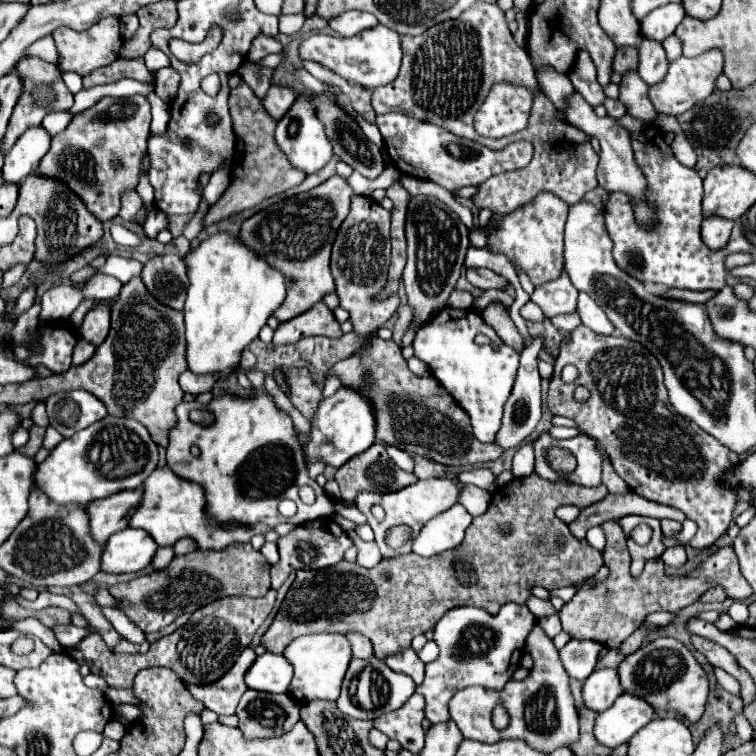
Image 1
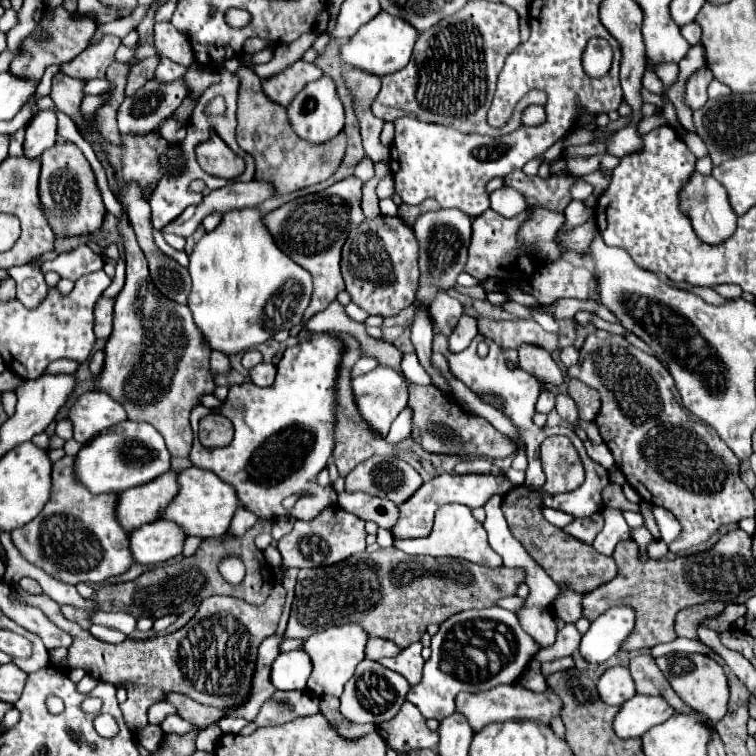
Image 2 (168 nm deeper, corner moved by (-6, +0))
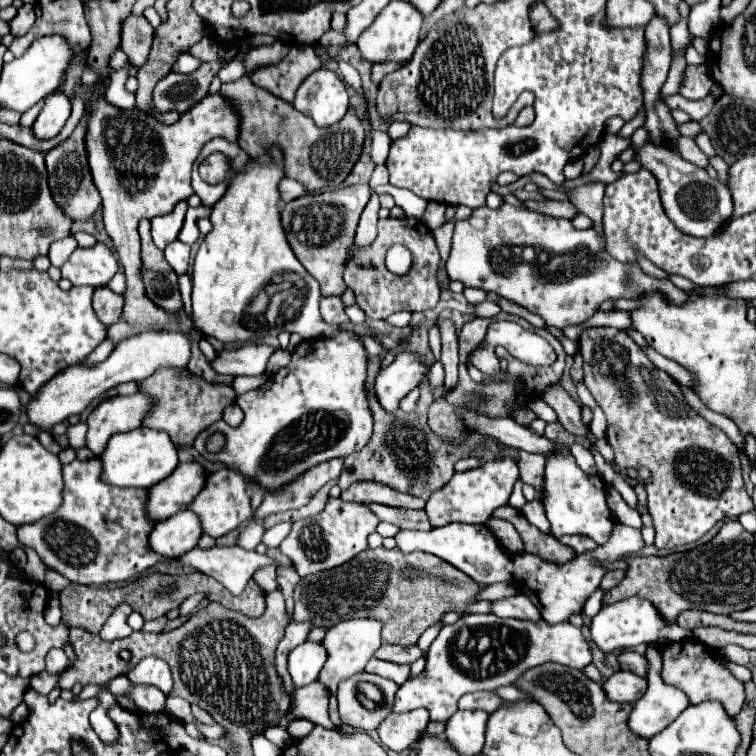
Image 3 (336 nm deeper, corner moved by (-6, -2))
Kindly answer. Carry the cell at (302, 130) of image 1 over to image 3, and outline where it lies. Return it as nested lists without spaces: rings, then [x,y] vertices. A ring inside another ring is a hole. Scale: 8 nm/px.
[[[330,69],[310,73],[296,91],[292,103],[300,113],[314,119],[318,127],[338,123],[348,111],[348,91],[342,77]]]

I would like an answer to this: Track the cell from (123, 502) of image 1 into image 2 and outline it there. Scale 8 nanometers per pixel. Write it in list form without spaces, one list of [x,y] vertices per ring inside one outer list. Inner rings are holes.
[[[172,471],[164,473],[162,477],[156,477],[146,485],[126,489],[118,495],[118,523],[122,525],[122,529],[126,529],[126,533],[132,533],[140,525],[156,521],[170,503],[170,499],[176,495],[176,491],[178,483]]]

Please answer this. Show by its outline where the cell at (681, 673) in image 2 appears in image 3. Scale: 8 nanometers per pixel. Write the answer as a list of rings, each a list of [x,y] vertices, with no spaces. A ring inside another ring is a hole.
[[[684,639],[678,643],[668,643],[664,647],[660,647],[662,653],[662,671],[660,677],[668,683],[674,685],[678,689],[682,689],[690,703],[702,703],[702,701],[722,701],[722,705],[726,707],[730,717],[736,717],[738,711],[742,711],[744,707],[744,683],[740,683],[730,669],[722,663],[720,653],[714,649],[708,649],[706,645],[702,645],[698,639]]]

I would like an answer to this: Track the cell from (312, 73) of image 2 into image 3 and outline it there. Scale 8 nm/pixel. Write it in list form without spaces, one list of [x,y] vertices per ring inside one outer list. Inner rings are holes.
[[[292,45],[290,53],[280,63],[258,67],[248,73],[248,77],[256,87],[262,87],[272,95],[292,103],[300,83],[320,67],[322,63],[312,45]]]

